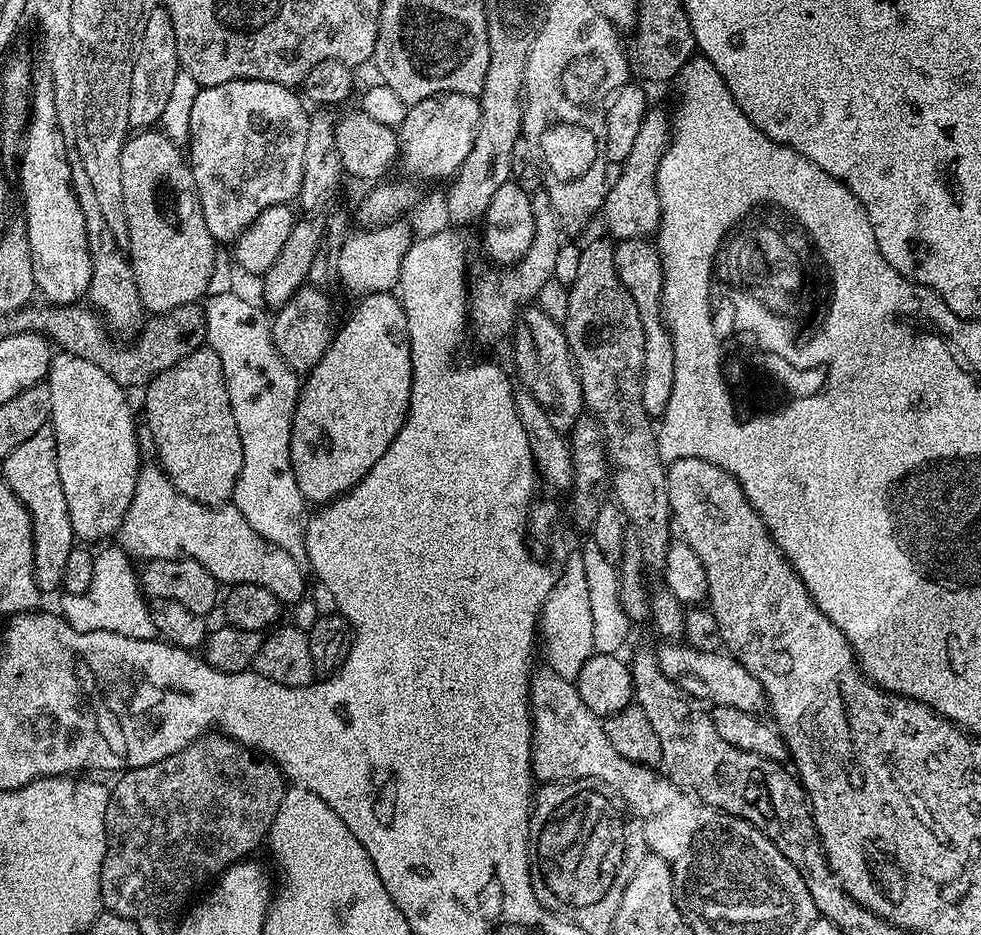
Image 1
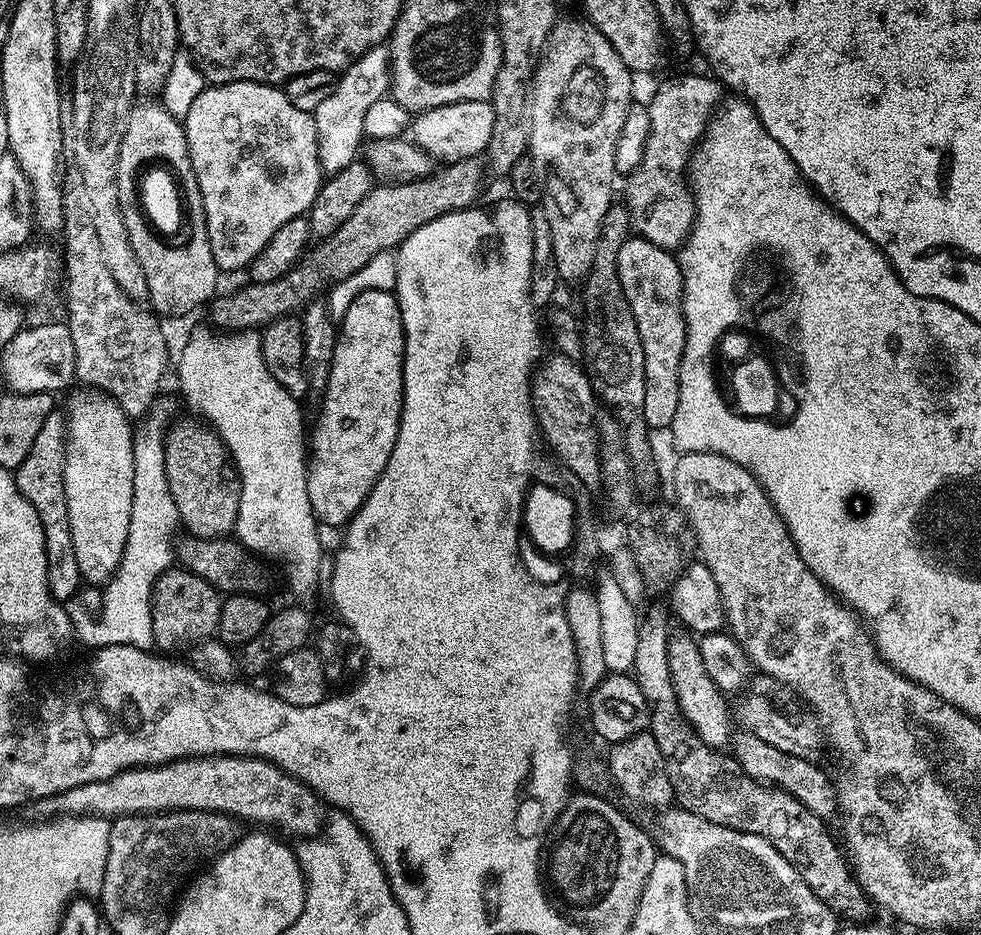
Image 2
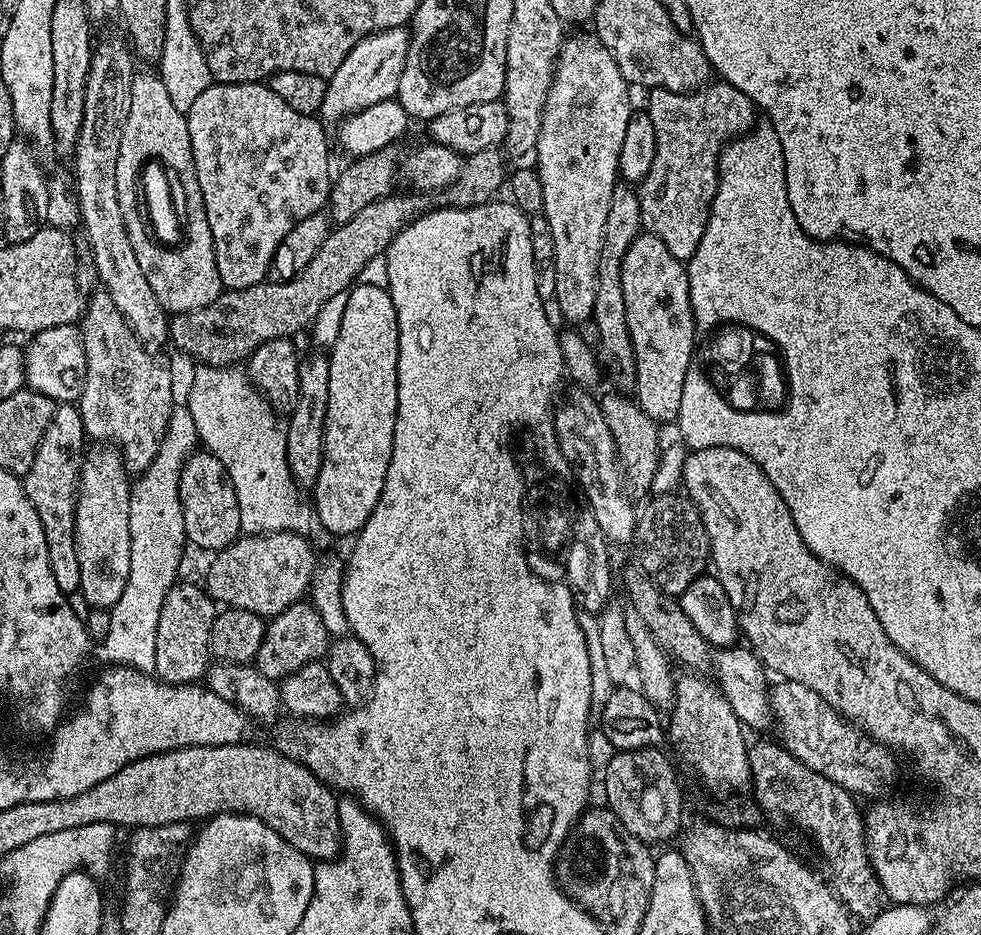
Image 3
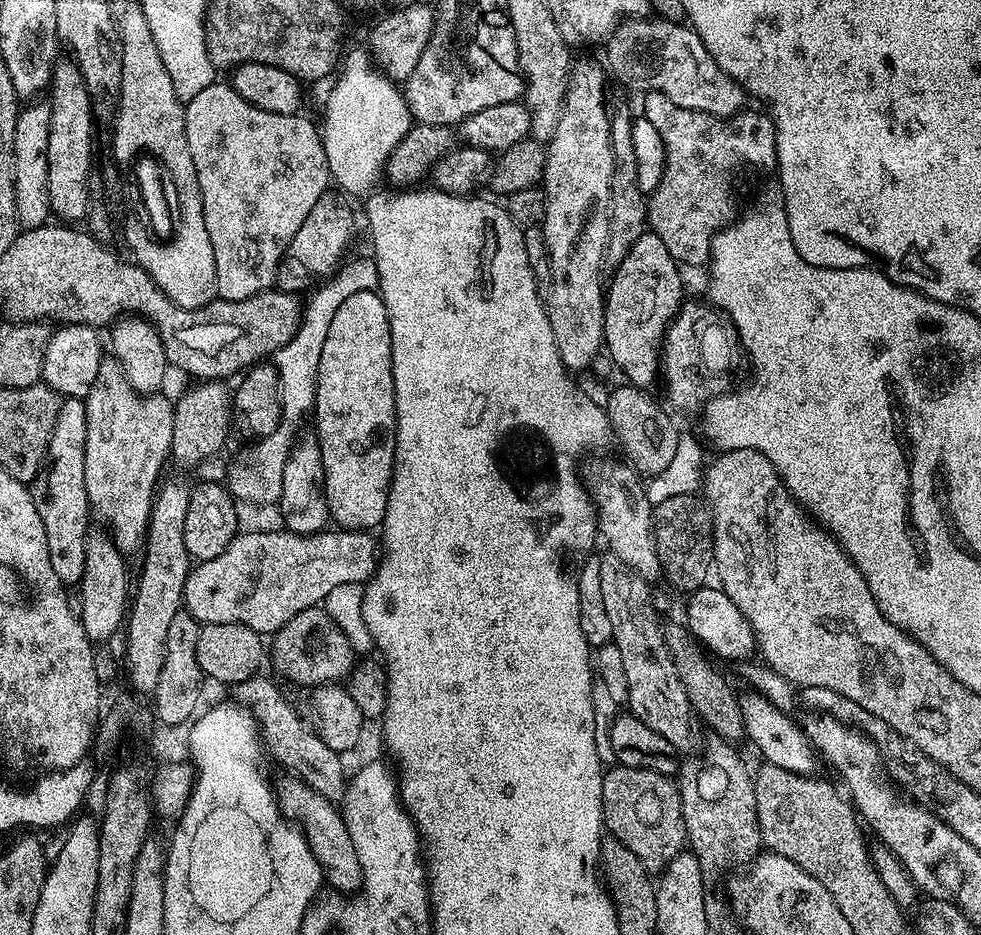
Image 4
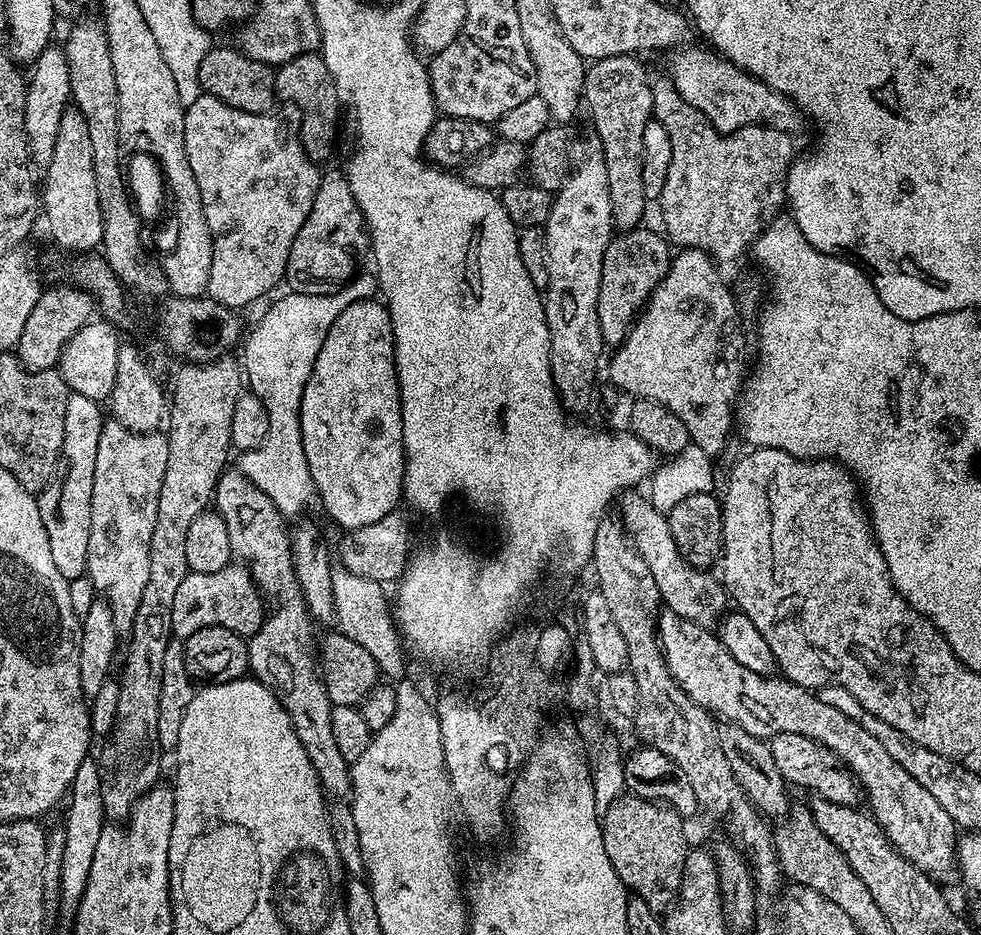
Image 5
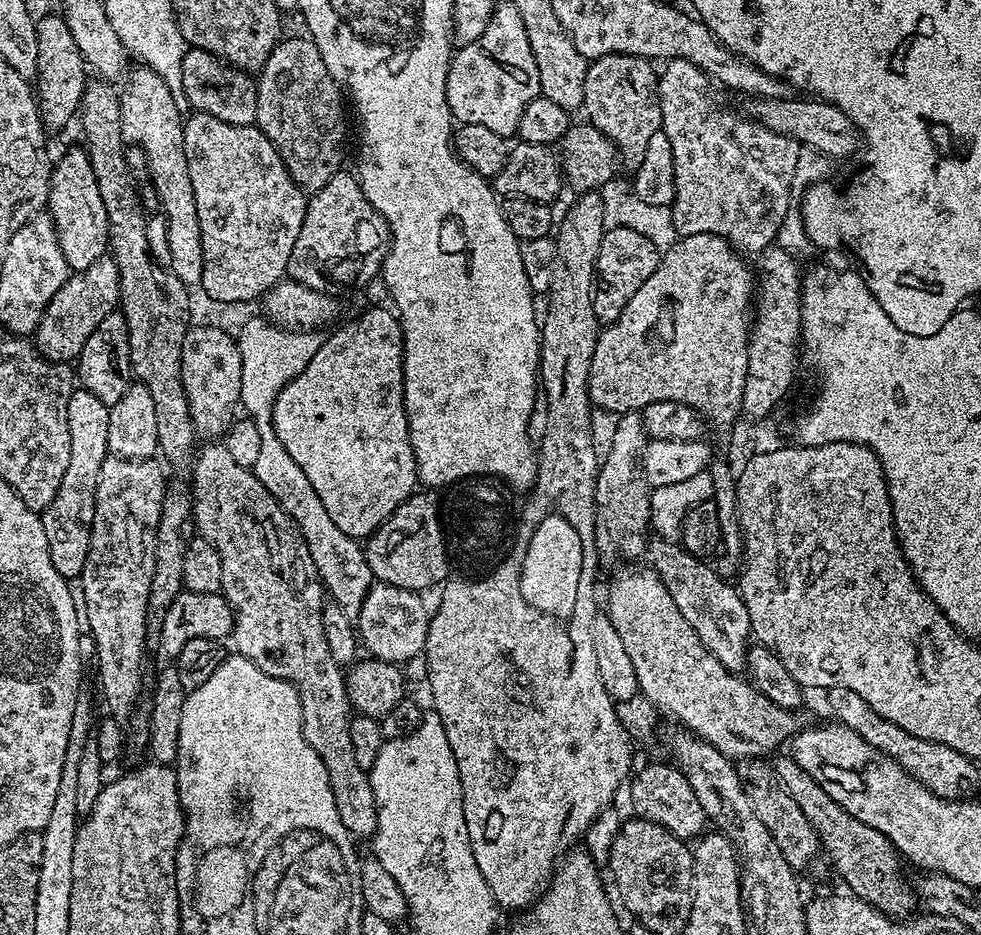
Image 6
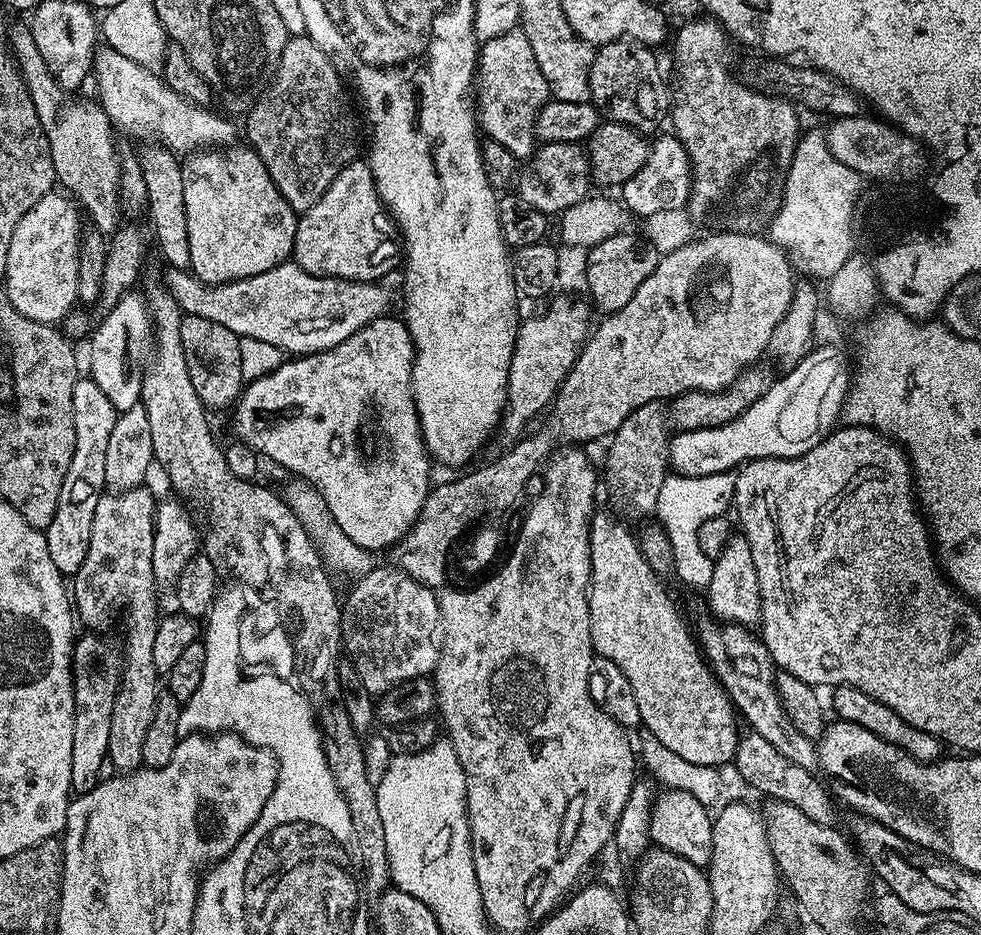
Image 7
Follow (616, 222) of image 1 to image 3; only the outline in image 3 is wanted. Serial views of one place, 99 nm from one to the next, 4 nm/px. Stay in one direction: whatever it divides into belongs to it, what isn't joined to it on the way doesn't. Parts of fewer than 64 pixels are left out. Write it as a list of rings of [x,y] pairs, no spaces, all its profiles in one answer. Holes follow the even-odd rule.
[[[723,82],[714,84],[693,92],[671,92],[664,87],[653,87],[647,93],[649,96],[646,111],[654,122],[656,153],[654,163],[650,166],[650,174],[639,181],[636,193],[638,206],[642,210],[640,227],[643,231],[654,234],[654,238],[662,238],[670,254],[685,262],[692,257],[694,250],[698,250],[698,242],[702,242],[710,206],[714,202],[714,194],[720,181],[720,153],[723,152],[725,143],[751,132],[757,123],[756,116],[758,117],[756,105],[750,97],[742,94],[742,90]]]

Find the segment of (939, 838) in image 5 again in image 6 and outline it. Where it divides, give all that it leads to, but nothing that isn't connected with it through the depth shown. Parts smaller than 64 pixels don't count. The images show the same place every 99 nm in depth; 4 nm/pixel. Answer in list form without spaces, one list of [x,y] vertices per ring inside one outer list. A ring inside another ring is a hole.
[[[628,566],[612,580],[608,588],[608,608],[606,615],[618,630],[618,638],[622,638],[622,646],[626,654],[630,654],[630,662],[634,662],[634,674],[638,674],[640,683],[639,695],[643,696],[656,708],[661,717],[669,716],[679,727],[688,729],[695,736],[701,736],[714,750],[729,758],[744,758],[749,754],[768,754],[780,743],[797,735],[801,731],[799,715],[776,706],[761,694],[754,683],[743,675],[726,670],[706,646],[694,634],[694,626],[682,618],[678,606],[674,606],[674,598],[670,598],[670,590],[661,582],[660,576],[651,566]]]

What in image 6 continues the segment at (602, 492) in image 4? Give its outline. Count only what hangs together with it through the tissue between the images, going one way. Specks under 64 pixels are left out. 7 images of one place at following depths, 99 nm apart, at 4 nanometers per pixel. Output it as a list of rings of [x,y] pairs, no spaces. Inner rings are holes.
[[[653,539],[646,549],[646,556],[652,559],[649,560],[650,566],[659,574],[666,590],[670,590],[670,598],[674,598],[674,606],[678,606],[682,618],[694,626],[694,634],[698,634],[702,646],[706,646],[726,670],[739,673],[745,667],[753,639],[750,614],[739,591],[733,585],[731,588],[727,584],[729,581],[711,563],[699,556],[691,556],[679,543]]]

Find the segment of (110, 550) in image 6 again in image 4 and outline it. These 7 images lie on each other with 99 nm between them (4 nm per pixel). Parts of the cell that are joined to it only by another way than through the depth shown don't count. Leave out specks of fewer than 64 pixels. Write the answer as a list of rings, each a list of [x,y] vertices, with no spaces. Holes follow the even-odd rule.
[[[106,358],[101,362],[98,378],[94,378],[94,386],[90,386],[88,395],[83,397],[83,402],[86,406],[86,494],[88,495],[88,502],[95,519],[97,516],[105,524],[103,527],[106,529],[107,535],[112,537],[116,547],[120,549],[121,553],[129,554],[128,552],[134,551],[135,548],[137,551],[146,538],[148,519],[152,513],[152,502],[158,491],[158,481],[161,479],[160,471],[163,470],[164,463],[169,463],[170,460],[172,439],[174,438],[174,404],[171,399],[168,401],[164,394],[141,394],[135,392],[130,386],[126,374],[121,370],[120,365],[112,358]]]

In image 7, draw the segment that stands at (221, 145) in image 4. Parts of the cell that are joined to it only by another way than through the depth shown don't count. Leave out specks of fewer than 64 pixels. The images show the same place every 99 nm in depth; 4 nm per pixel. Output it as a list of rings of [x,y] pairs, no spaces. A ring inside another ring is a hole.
[[[240,147],[197,150],[180,165],[186,238],[190,240],[188,268],[207,284],[266,274],[292,256],[298,214],[282,198],[256,151]]]

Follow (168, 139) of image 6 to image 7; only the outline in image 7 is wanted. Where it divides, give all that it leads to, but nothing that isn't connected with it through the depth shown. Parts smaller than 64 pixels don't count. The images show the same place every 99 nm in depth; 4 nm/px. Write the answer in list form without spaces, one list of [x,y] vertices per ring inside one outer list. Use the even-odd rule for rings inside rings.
[[[148,146],[145,152],[139,153],[140,165],[146,178],[146,194],[148,195],[148,206],[146,216],[152,219],[152,228],[156,231],[156,244],[160,247],[160,252],[164,255],[165,265],[168,268],[188,268],[190,262],[190,240],[186,238],[186,212],[182,202],[182,170],[181,161],[177,153],[163,146]]]

